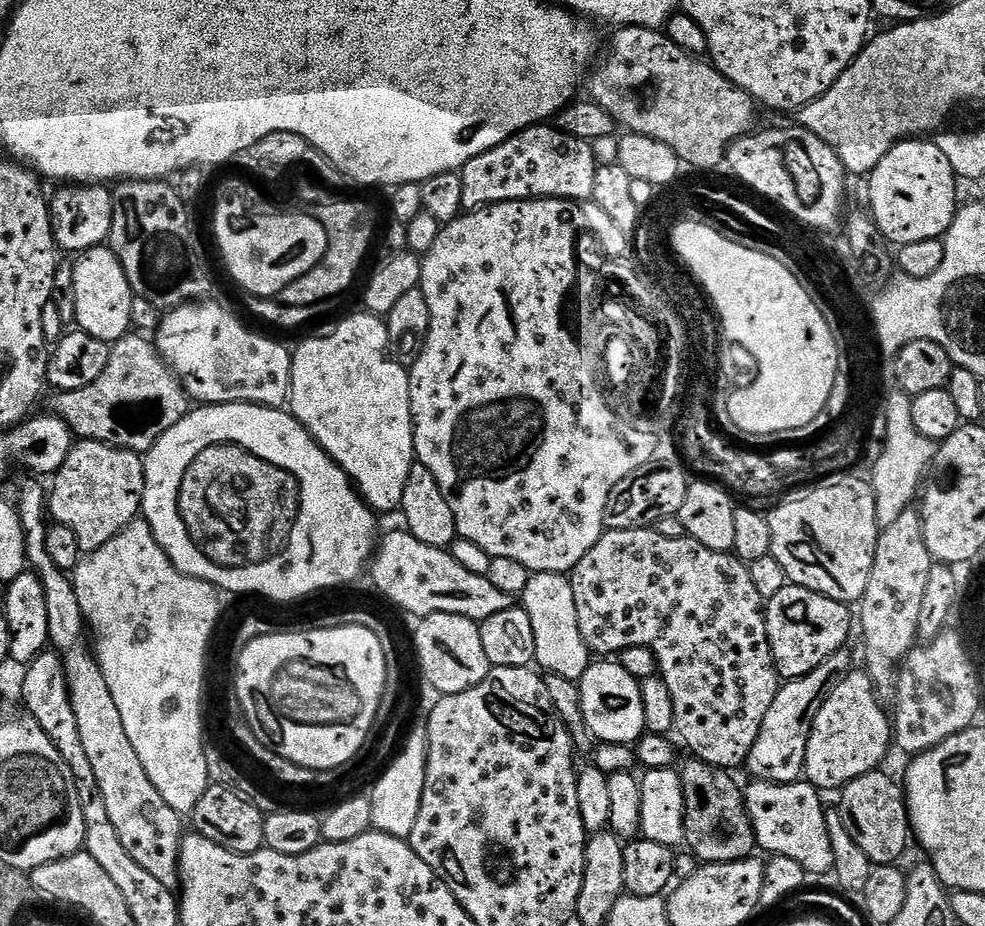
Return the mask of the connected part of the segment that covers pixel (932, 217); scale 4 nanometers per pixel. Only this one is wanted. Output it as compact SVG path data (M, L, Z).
M909 138L897 142L866 177L867 207L885 241L892 246L903 246L943 238L958 211L956 179L949 159L931 139Z

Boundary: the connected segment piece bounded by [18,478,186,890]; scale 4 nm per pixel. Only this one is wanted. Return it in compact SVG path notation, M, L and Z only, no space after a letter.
M27 479L20 484L18 507L22 528L26 530L28 568L36 573L42 588L46 590L46 619L50 625L48 642L64 663L78 734L82 738L82 747L86 749L90 767L94 769L94 778L98 778L98 790L102 794L102 802L106 802L106 814L110 814L110 822L114 830L118 830L118 838L126 854L130 854L130 858L134 858L142 870L147 870L153 878L162 882L162 886L179 889L180 841L186 835L184 824L180 821L183 820L181 813L174 811L170 802L166 802L166 798L154 790L154 782L150 782L126 734L126 726L122 726L122 714L118 714L118 706L114 706L114 694L110 694L110 686L106 686L106 678L100 669L99 659L90 647L90 640L84 637L86 621L72 585L72 577L56 565L54 558L50 558L50 550L46 546L50 509L45 485L43 488L39 479Z

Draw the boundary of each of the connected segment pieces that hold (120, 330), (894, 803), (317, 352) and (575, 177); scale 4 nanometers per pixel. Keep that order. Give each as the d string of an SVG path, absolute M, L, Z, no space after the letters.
M111 247L91 248L75 261L74 306L76 324L79 331L105 340L110 346L123 336L129 335L132 328L132 287L122 270L122 262L114 255Z
M877 770L854 778L854 782L839 789L840 805L838 811L842 826L850 830L850 838L862 846L862 854L872 860L876 866L892 866L910 844L910 825L908 823L908 801L904 798L903 787L896 784L884 773Z
M367 310L346 317L329 336L312 336L302 341L292 352L292 415L352 479L357 492L377 514L395 513L399 509L406 478L410 478L416 460L409 375L409 369L390 355L387 323Z
M547 123L537 124L536 127L522 130L518 135L511 136L506 142L486 150L486 154L478 154L478 158L464 164L460 172L462 202L465 209L475 210L481 206L514 202L515 200L558 198L559 200L575 200L577 202L591 201L597 167L596 151L589 141L574 138Z

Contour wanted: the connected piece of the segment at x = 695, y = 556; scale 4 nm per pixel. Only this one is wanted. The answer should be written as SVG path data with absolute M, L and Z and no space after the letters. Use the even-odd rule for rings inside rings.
M652 526L605 531L603 538L590 549L586 558L582 558L582 562L578 562L572 569L570 579L574 590L574 606L578 610L578 630L582 630L582 638L588 643L589 652L600 658L608 658L630 646L651 648L658 661L659 675L664 677L666 686L670 686L670 698L674 698L675 735L684 739L685 746L692 751L689 753L695 759L729 770L736 770L739 764L740 767L747 765L750 750L758 738L758 730L762 730L762 718L766 718L766 710L770 710L770 705L774 703L782 681L797 680L822 666L822 662L826 662L847 645L844 643L847 642L852 628L854 632L854 612L849 605L791 582L779 594L774 594L774 598L766 604L762 594L758 594L758 589L754 587L754 578L750 578L748 565L732 552L710 550L689 535L682 538L662 538L662 534L658 534Z

